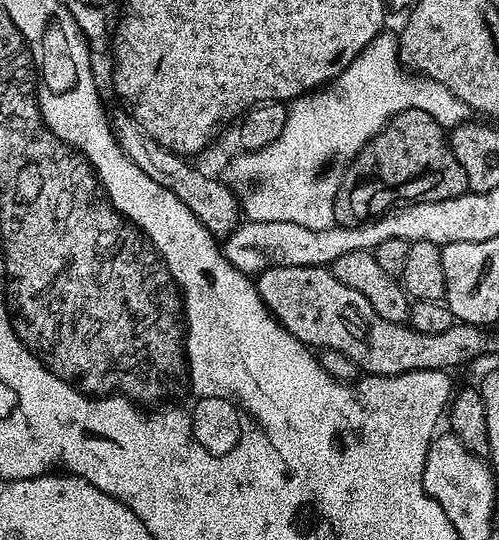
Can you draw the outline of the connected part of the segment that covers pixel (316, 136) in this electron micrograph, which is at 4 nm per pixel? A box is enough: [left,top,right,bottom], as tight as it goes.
[224,31,470,231]

